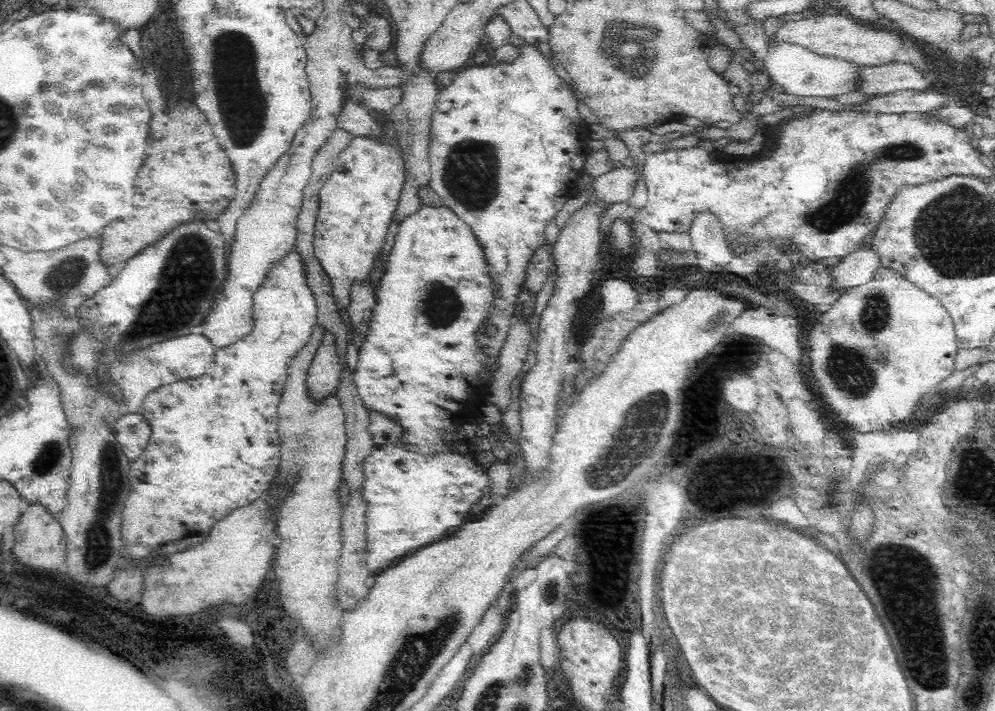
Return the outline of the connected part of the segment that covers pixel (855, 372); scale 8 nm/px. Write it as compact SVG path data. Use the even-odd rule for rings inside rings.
M882 265L876 276L865 282L860 286L846 289L846 292L840 296L840 300L836 304L832 304L832 307L824 309L824 313L818 320L816 328L812 330L810 334L810 360L812 360L812 374L816 376L820 388L822 388L822 394L826 396L826 400L830 402L830 406L848 422L852 424L858 432L872 432L872 430L888 430L888 426L898 426L900 420L906 420L906 416L912 414L912 408L916 404L916 400L924 394L924 392L930 392L932 386L940 384L948 374L952 374L955 371L953 367L958 347L956 344L956 337L953 333L953 324L949 320L948 314L944 314L944 306L941 305L939 300L932 300L933 296L926 291L922 291L919 287L914 285L910 279L904 277L900 271L892 269L892 267L886 267Z

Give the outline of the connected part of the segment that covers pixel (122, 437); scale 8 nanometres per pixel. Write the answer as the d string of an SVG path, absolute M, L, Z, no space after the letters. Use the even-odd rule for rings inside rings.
M138 412L116 418L111 426L114 440L122 448L126 460L133 461L144 452L150 437L150 429Z

